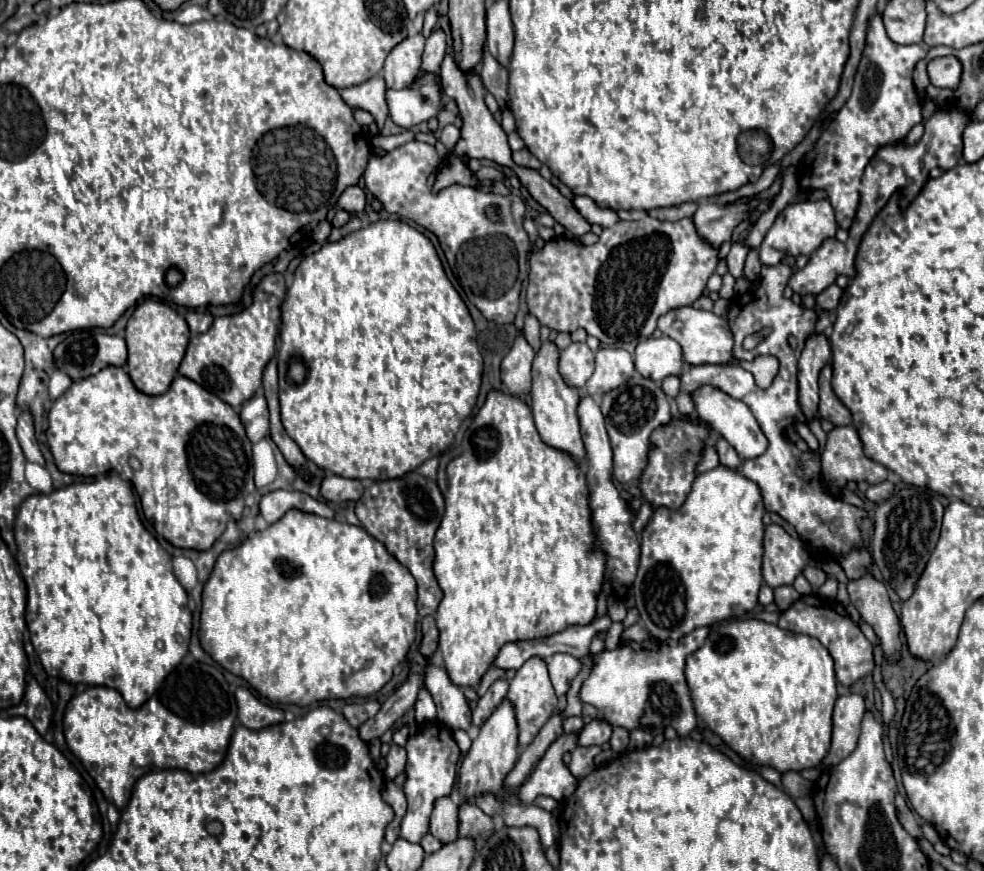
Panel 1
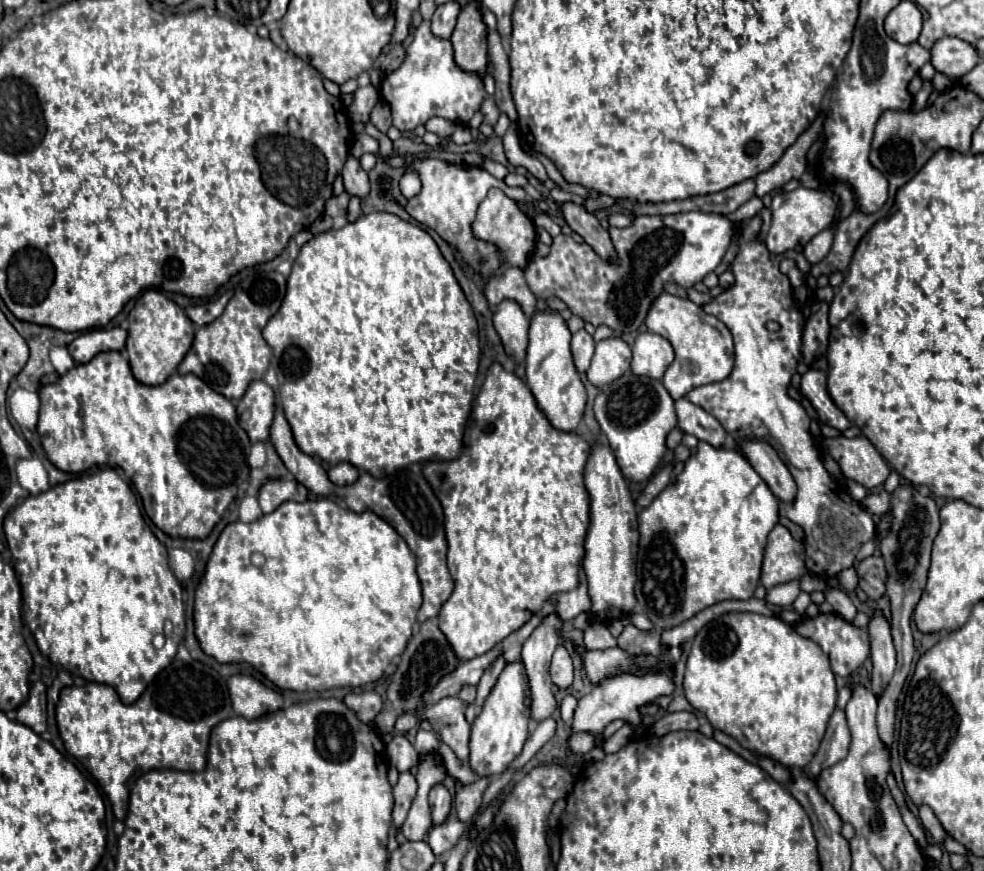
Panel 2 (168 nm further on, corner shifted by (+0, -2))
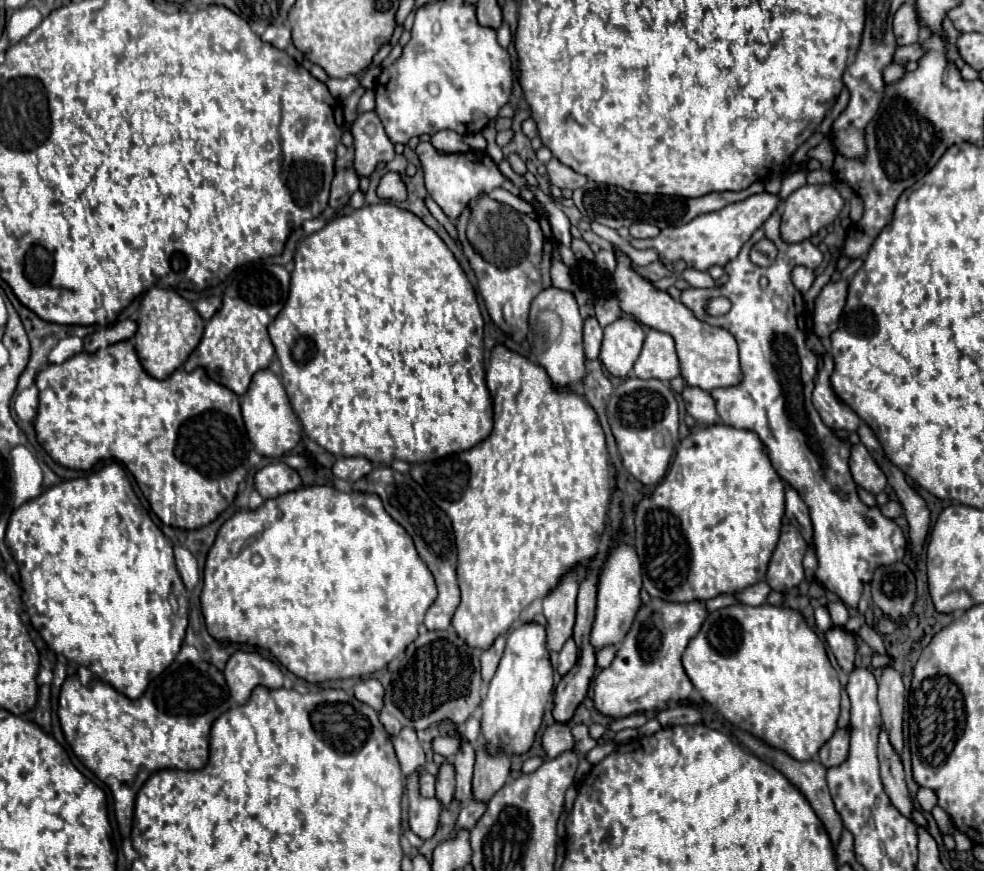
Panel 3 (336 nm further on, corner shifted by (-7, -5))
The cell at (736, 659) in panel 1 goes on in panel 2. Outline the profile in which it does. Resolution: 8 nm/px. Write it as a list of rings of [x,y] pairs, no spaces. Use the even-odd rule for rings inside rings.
[[[725,613],[699,629],[687,655],[683,689],[687,701],[705,713],[715,729],[731,735],[745,749],[767,755],[785,767],[803,767],[811,761],[837,701],[835,675],[821,647],[801,637],[779,617],[759,613]]]

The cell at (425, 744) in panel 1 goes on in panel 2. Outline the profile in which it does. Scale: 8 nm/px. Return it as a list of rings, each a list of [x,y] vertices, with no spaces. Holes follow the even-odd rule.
[[[425,783],[425,787],[419,785],[419,791],[417,791],[417,797],[413,799],[413,805],[409,809],[407,821],[401,827],[403,835],[409,841],[423,841],[423,837],[427,835],[427,831],[433,825],[433,821],[431,821],[431,809],[429,809],[429,803],[427,803],[429,787],[431,787],[431,783]]]

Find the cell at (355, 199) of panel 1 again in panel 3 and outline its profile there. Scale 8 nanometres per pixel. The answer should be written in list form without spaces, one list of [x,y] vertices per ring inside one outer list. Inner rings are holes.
[[[364,112],[350,126],[354,136],[354,172],[360,178],[368,178],[378,162],[390,162],[394,158],[394,144],[388,140],[380,118],[374,112]]]

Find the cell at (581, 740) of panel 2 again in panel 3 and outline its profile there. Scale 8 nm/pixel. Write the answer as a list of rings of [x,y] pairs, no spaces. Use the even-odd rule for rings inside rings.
[[[552,724],[552,726],[548,726],[546,732],[542,734],[542,746],[544,746],[544,750],[550,758],[560,756],[560,752],[574,750],[576,740],[572,736],[570,724]]]

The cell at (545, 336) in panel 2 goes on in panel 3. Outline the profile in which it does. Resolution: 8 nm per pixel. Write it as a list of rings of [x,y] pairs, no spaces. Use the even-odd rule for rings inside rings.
[[[546,288],[534,298],[532,308],[530,308],[528,338],[532,338],[530,344],[532,344],[532,352],[538,360],[538,364],[546,370],[546,374],[556,390],[574,388],[576,384],[580,384],[586,378],[586,358],[584,358],[584,350],[582,350],[582,318],[578,314],[578,304],[570,292],[564,292],[558,288]],[[548,310],[554,312],[560,320],[556,326],[556,332],[548,328],[550,324],[538,320],[540,314],[544,314]]]

